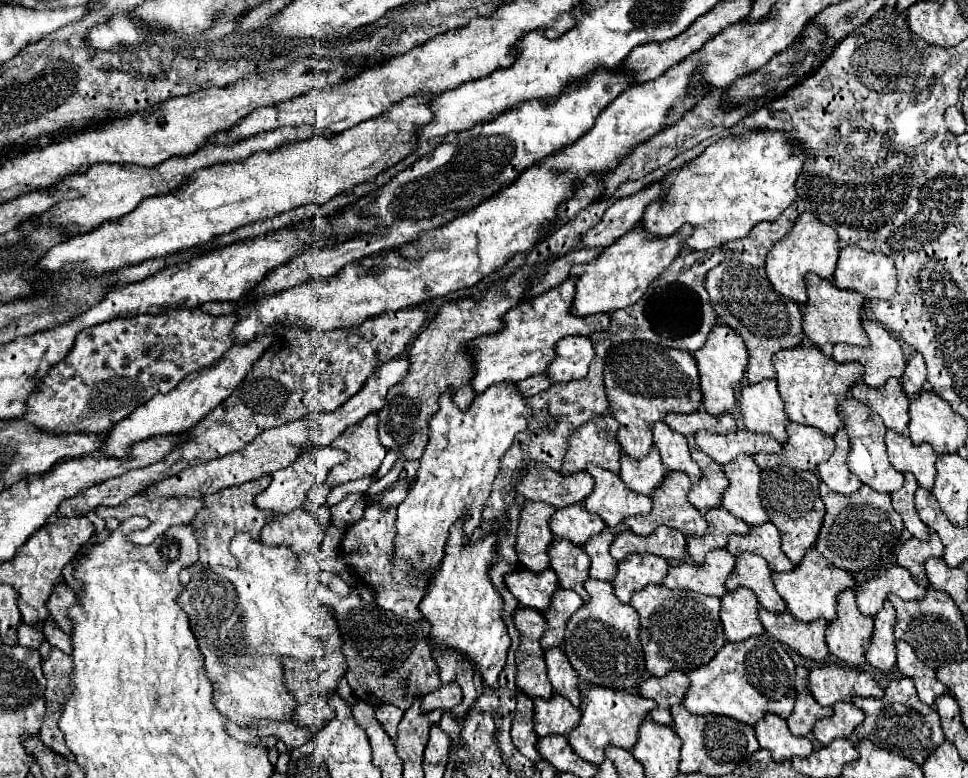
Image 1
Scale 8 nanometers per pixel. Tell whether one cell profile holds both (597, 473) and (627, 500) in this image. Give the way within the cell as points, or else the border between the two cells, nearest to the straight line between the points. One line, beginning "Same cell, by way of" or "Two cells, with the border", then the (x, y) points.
Same cell, by way of (612, 492)

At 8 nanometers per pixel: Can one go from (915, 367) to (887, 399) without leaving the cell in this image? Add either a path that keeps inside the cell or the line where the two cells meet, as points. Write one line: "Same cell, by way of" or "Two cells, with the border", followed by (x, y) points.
Two cells, with the border (899, 379), (902, 388), (906, 393), (906, 396), (911, 401)

